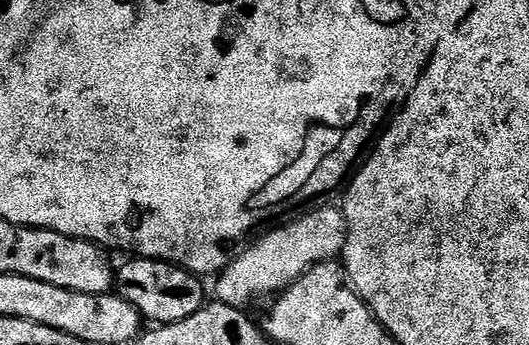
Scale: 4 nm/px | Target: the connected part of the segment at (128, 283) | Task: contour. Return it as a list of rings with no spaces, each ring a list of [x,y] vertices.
[[[127,259],[130,260],[116,271],[116,294],[129,301],[142,314],[143,320],[154,325],[184,321],[184,317],[192,317],[192,313],[206,306],[208,296],[202,284],[205,282],[191,271],[159,259]]]

